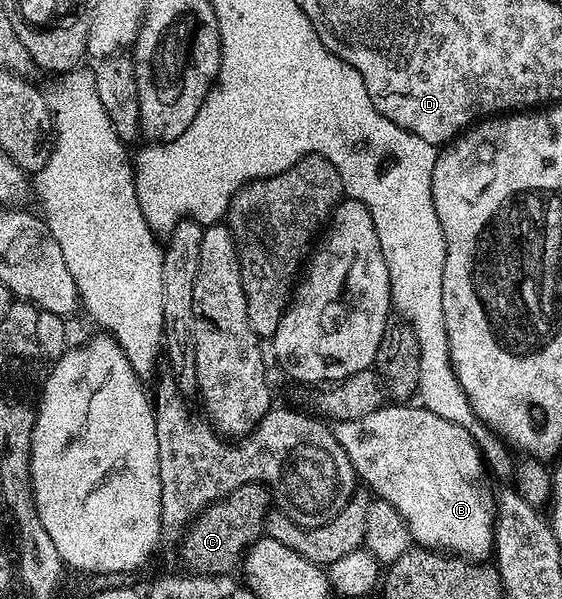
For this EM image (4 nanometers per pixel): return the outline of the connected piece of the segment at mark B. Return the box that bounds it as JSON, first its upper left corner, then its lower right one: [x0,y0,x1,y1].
[334,405,494,561]

